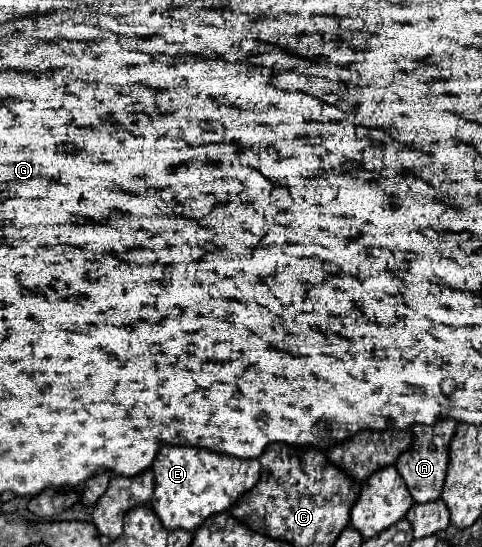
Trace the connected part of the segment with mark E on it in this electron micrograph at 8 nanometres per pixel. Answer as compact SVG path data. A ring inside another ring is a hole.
M163 445L153 461L153 473L155 493L151 507L165 529L195 531L207 517L235 505L235 501L259 481L259 460L237 459L197 447Z

